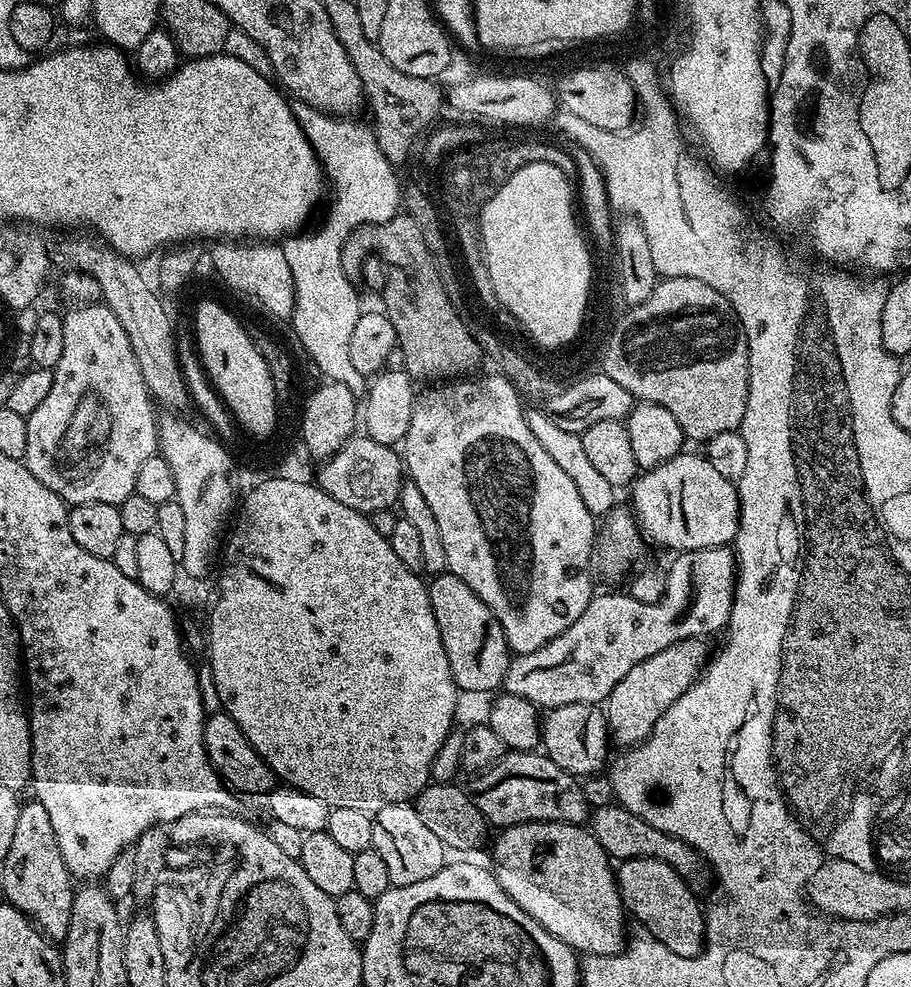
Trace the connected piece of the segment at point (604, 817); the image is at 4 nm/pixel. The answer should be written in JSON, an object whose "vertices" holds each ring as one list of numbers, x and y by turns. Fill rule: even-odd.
{"vertices":[[614,802,592,810,588,819,588,828,599,845,606,850,609,859,613,861,654,857,656,860,671,865,681,877,689,882,695,882,702,872,702,866,704,867,703,857,688,843,664,831,656,830,644,819,638,818,637,815]]}

